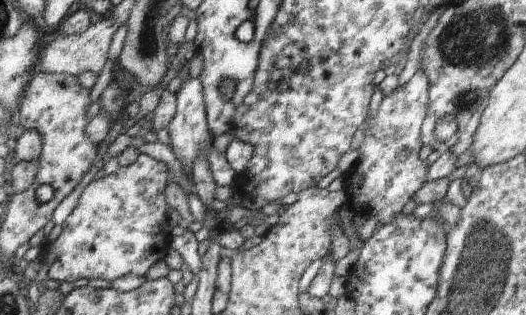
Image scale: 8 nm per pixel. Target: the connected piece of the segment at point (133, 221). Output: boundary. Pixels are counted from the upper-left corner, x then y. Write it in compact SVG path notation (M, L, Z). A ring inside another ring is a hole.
M139 153L131 165L119 167L114 173L91 181L83 190L77 206L62 223L58 238L49 242L50 245L47 244L40 254L43 263L49 262L47 278L75 282L79 278L114 281L128 274L145 277L153 264L163 260L169 248L169 225L165 217L171 203L167 198L167 167L163 161Z

